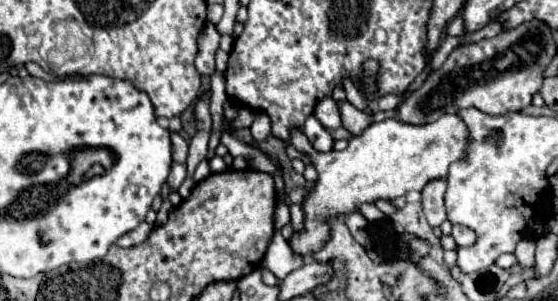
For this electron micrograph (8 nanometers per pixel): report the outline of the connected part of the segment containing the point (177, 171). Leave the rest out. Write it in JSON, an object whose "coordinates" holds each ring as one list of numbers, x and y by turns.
{"coordinates":[[174,163,172,165,172,173,168,177,168,185,170,185,170,191,176,193,180,183,186,179,186,165,180,165,180,163]]}

